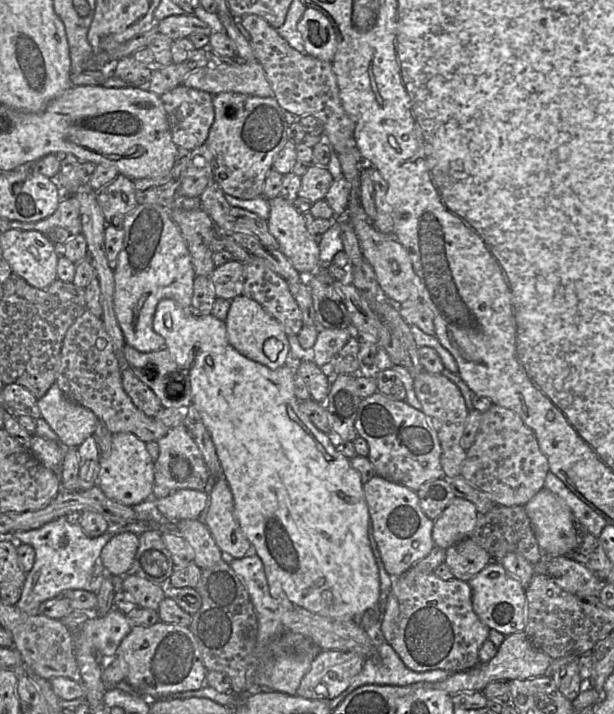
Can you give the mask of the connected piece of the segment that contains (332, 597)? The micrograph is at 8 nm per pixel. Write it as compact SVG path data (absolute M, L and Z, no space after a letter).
M162 299L157 304L153 318L153 330L165 339L166 348L173 360L188 376L191 385L192 404L198 410L211 436L233 495L235 514L240 528L263 563L271 596L274 598L287 597L294 605L324 617L354 619L357 622L357 619L365 611L374 607L380 600L379 571L368 538L369 510L363 491L364 484L361 481L360 473L351 466L350 459L338 452L328 434L319 430L300 410L293 379L298 363L302 360L289 359L283 366L270 369L248 359L229 344L225 321L217 319L212 314L203 315L192 310L185 310L172 299Z

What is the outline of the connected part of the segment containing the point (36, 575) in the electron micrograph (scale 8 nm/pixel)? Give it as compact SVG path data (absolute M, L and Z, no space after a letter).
M61 516L36 529L13 532L14 541L29 544L35 550L34 565L26 573L21 596L16 606L28 615L37 615L42 602L61 596L67 590L89 590L97 594L100 580L95 580L92 571L106 543L116 534L132 532L140 535L149 528L146 522L130 523L116 531L107 531L98 537L88 537L80 524L71 524L65 516Z

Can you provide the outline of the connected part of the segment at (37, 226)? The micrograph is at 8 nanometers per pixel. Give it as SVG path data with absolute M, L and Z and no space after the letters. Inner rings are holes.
M74 196L62 197L56 211L37 222L10 221L10 227L20 230L35 230L44 234L51 242L66 243L81 233L80 204Z

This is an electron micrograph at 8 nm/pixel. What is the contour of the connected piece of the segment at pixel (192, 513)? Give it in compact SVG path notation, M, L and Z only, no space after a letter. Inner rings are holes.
M179 489L172 494L155 499L158 510L168 521L198 519L207 507L209 493L205 490Z

